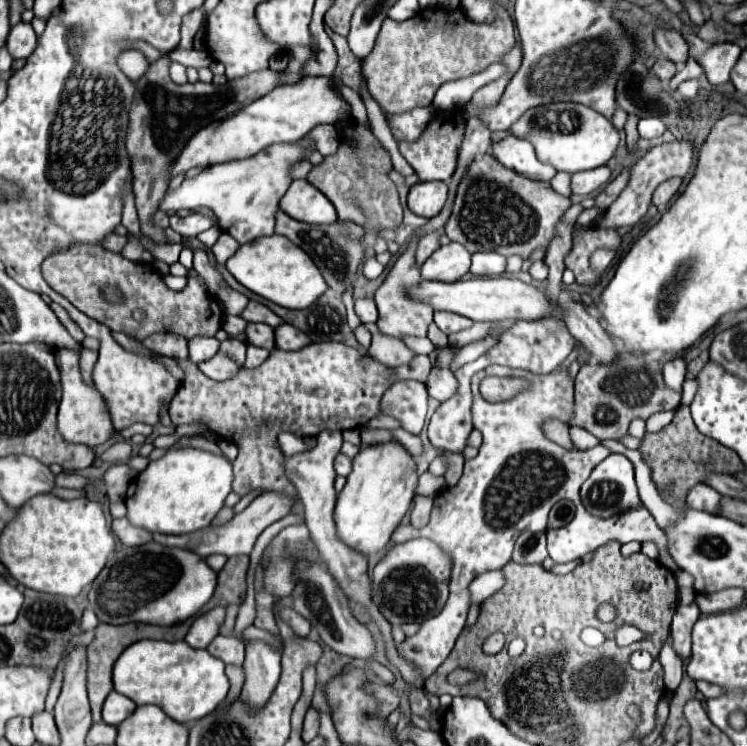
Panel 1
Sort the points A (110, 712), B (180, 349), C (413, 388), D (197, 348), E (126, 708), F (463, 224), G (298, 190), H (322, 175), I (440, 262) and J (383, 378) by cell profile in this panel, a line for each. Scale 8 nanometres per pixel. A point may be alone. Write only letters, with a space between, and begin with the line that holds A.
A E
B
C
D
F
G
H
I
J

